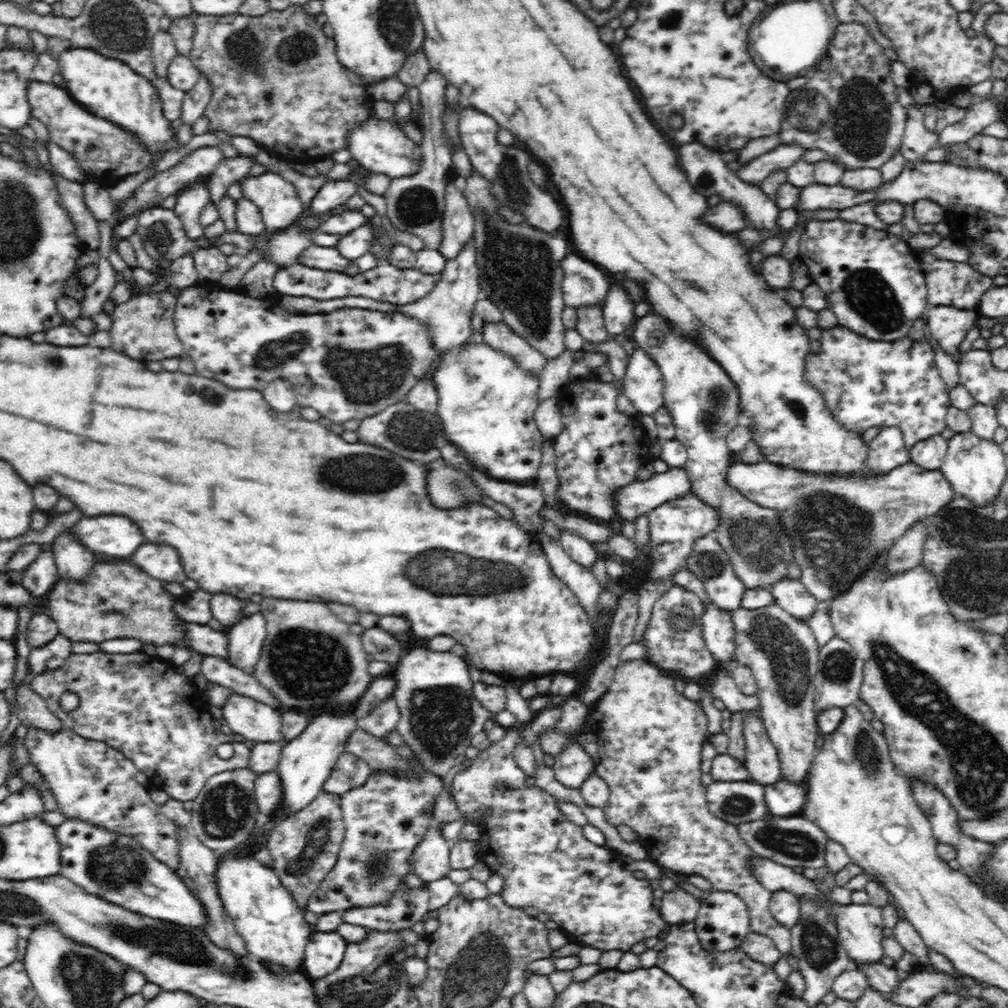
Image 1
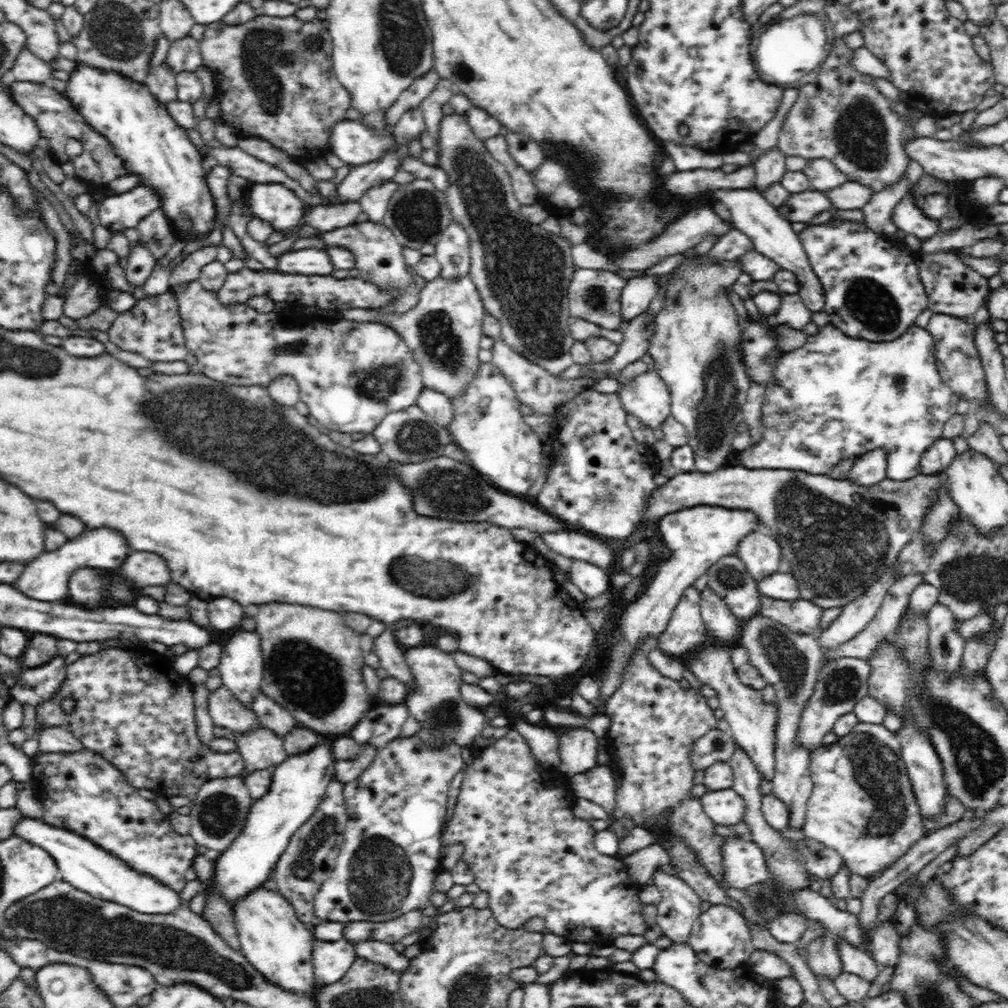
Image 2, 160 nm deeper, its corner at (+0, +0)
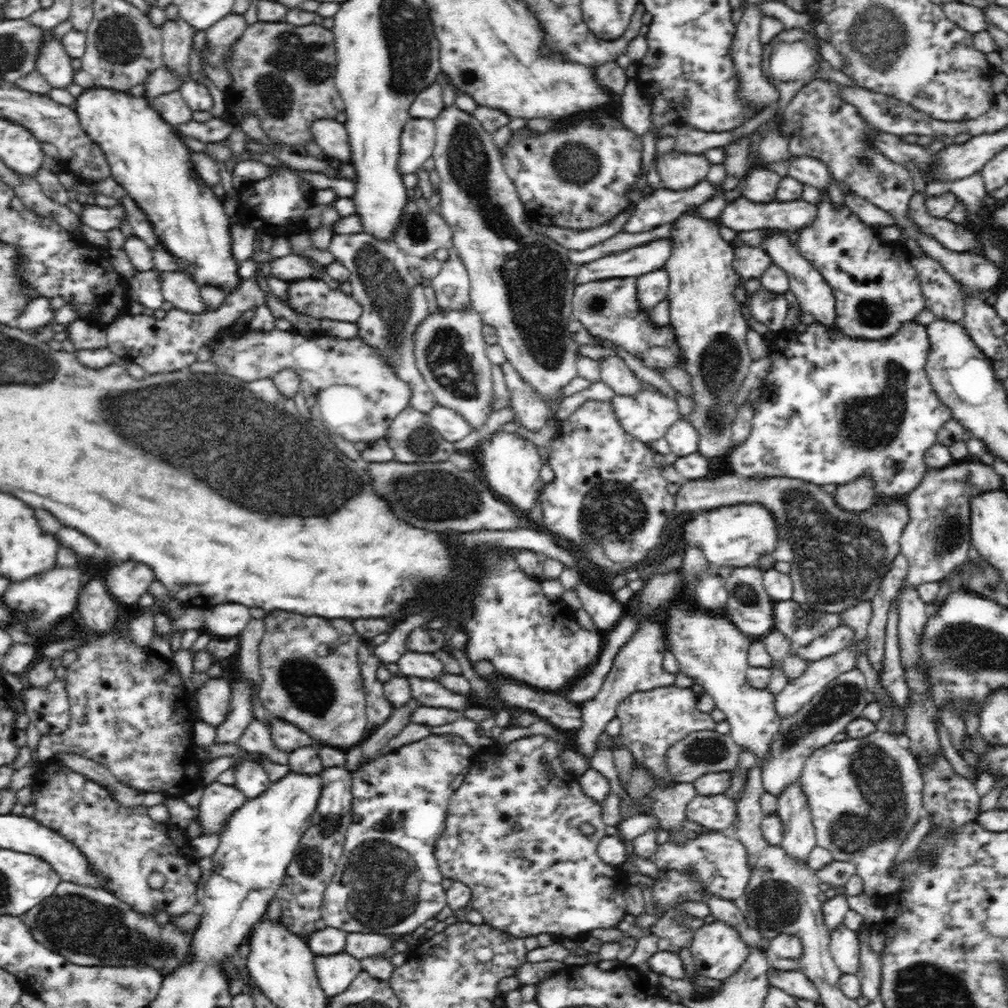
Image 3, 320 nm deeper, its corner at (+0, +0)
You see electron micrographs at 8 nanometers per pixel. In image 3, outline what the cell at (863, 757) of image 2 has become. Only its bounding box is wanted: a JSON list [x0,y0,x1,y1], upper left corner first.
[798,727,923,898]

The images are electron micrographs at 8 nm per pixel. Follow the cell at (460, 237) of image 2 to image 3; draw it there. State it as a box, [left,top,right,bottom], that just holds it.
[431,249,473,310]

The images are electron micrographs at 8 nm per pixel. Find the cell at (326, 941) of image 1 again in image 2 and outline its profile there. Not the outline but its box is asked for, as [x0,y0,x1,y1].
[313,938,357,988]

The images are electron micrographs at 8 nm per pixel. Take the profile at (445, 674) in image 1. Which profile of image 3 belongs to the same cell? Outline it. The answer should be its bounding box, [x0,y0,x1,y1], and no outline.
[396,651,444,680]

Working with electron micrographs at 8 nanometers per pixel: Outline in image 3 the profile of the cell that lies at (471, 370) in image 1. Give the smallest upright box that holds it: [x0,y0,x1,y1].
[482,432,542,515]

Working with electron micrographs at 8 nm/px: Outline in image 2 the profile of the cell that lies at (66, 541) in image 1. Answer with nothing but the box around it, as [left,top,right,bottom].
[68,565,103,608]

